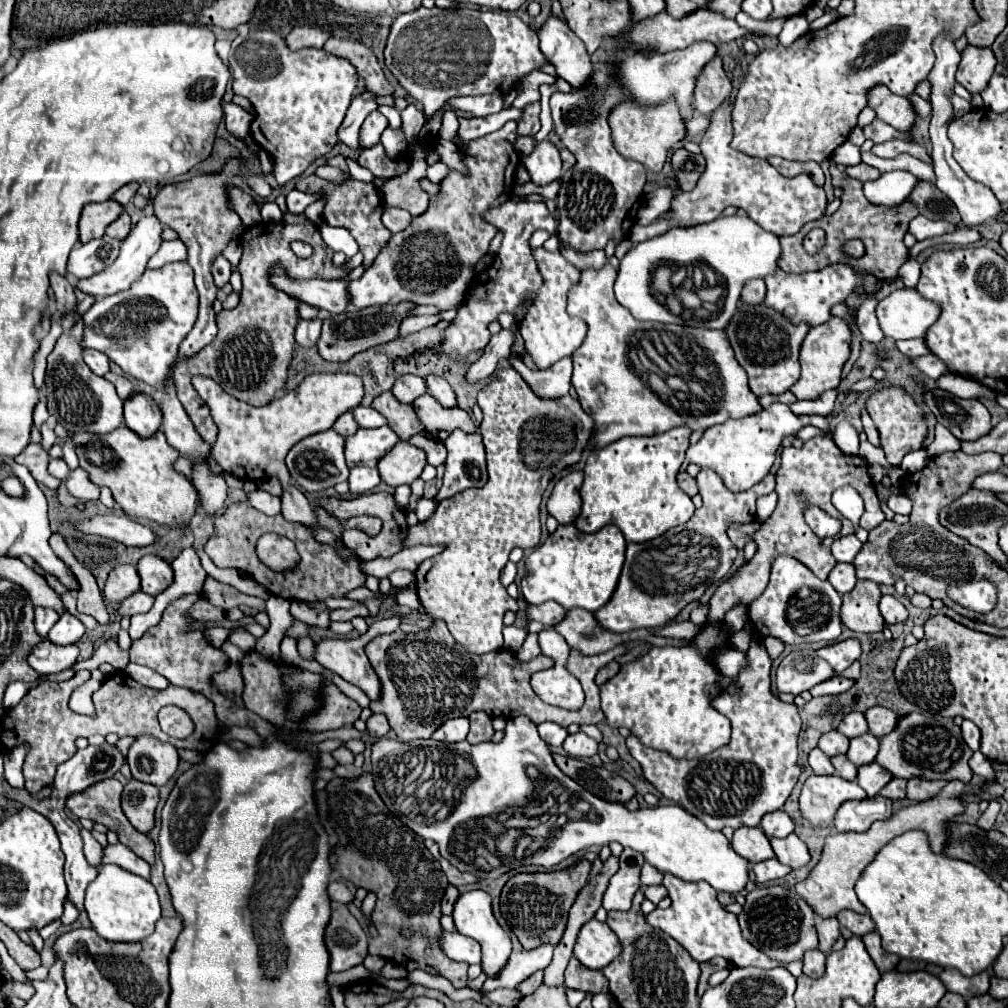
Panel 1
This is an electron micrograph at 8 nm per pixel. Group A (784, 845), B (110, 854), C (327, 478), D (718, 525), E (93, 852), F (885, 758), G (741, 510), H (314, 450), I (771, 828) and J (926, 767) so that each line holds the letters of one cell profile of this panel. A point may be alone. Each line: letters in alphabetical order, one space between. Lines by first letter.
A
B
C H
D G
E
F J
I

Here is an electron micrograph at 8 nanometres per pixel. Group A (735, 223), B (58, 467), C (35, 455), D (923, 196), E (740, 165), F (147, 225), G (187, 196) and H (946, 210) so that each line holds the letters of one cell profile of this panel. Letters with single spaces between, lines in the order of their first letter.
A
B
C
D H
E
F
G

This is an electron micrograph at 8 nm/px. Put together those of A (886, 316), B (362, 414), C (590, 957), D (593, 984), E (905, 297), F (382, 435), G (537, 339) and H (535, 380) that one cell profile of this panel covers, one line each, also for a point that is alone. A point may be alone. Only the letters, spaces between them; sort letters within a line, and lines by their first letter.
A E
B
C
D
F
G
H

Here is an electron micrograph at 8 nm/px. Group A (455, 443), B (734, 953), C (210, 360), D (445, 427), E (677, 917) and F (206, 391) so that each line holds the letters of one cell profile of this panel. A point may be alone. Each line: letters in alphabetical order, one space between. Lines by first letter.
A
B E
C
D
F

